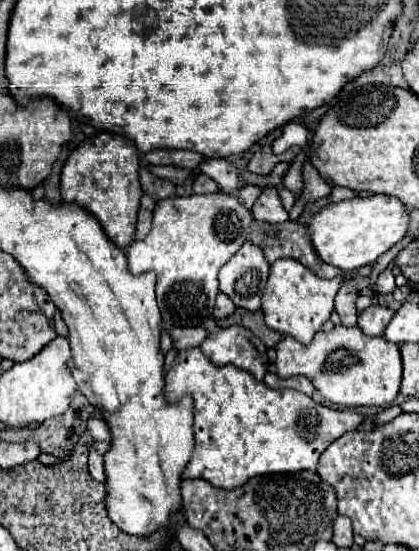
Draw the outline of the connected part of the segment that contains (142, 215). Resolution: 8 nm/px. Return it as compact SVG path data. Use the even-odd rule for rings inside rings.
M141 208L139 210L139 220L137 220L137 234L135 234L135 240L143 240L151 230L151 212Z

